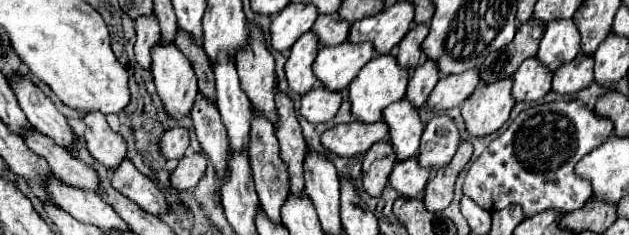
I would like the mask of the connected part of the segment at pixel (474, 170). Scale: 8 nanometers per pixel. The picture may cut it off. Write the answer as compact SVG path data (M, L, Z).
M580 99L532 105L522 109L508 129L470 165L462 191L488 211L518 203L526 217L546 209L570 213L592 197L592 185L574 173L576 163L610 135L612 121L598 119L598 115Z

